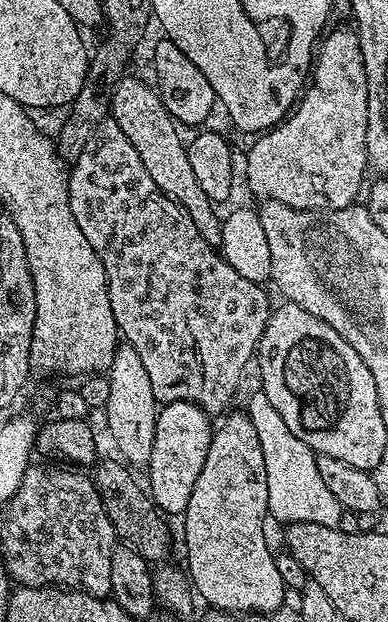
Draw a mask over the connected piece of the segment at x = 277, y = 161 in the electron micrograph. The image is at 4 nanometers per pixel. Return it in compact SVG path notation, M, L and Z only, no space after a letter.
M347 30L344 34L328 38L323 39L316 50L316 61L312 70L318 73L318 82L310 78L305 87L305 90L310 93L310 98L302 94L289 117L279 122L277 126L259 133L251 141L255 142L251 144L250 151L246 154L246 182L258 200L276 200L280 204L288 204L288 208L296 208L297 210L339 210L355 205L357 198L354 197L357 196L358 189L362 186L362 177L368 174L366 137L368 136L368 104L372 101L372 94L370 94L370 82L366 79L366 58L362 55L365 54L364 47L360 44L358 34L353 30Z

